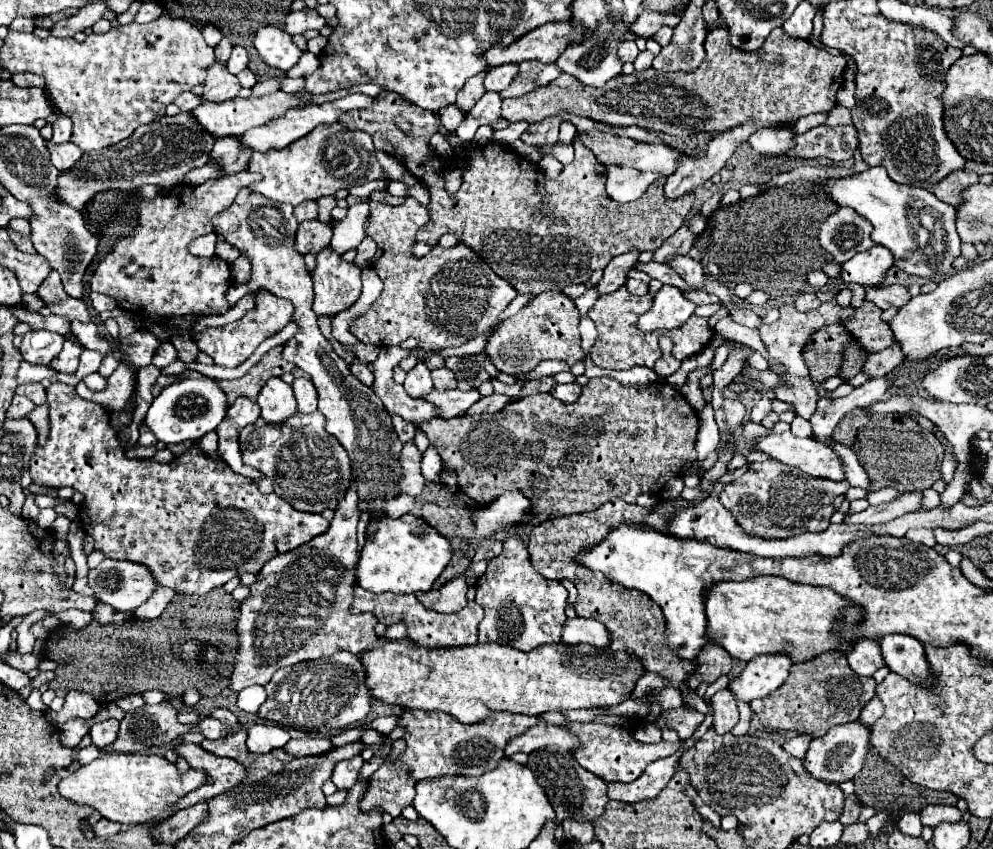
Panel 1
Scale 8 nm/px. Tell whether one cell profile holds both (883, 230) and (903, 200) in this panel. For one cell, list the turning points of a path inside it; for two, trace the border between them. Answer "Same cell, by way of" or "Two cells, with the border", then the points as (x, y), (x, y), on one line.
Same cell, by way of (892, 213)

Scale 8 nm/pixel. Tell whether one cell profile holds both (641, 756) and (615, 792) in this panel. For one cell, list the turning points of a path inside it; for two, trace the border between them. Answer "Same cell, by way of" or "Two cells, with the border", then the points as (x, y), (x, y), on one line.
Two cells, with the border (607, 783), (635, 782), (636, 778), (639, 778), (646, 771), (646, 768), (652, 762), (657, 762), (661, 759), (672, 757), (672, 754), (679, 753)

